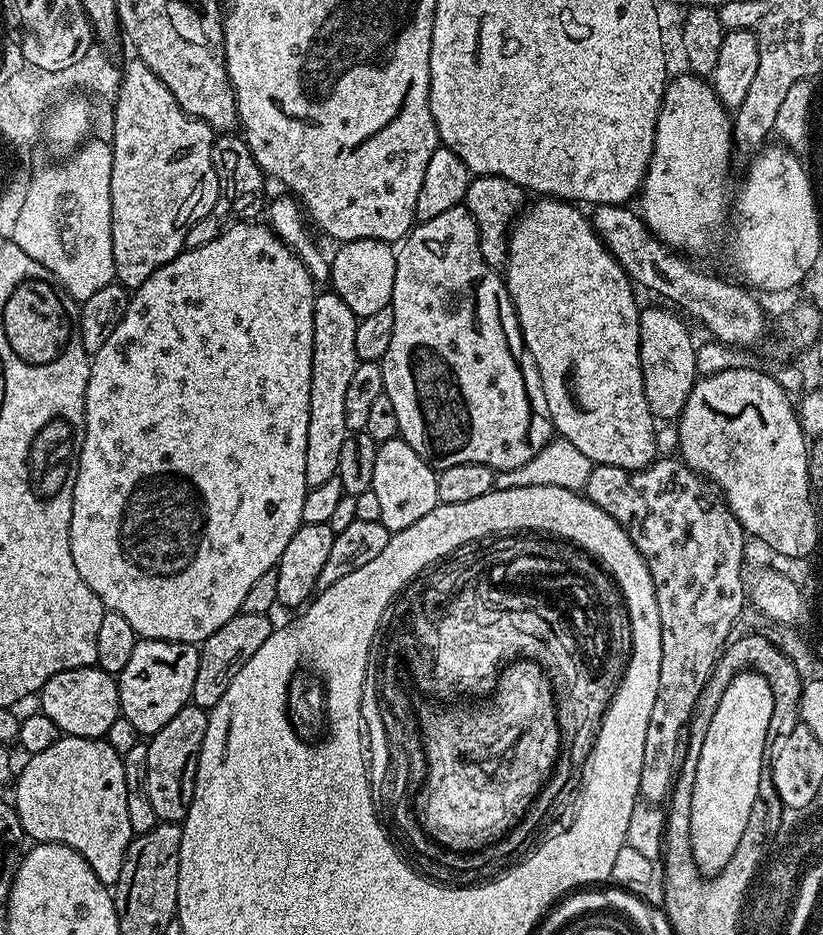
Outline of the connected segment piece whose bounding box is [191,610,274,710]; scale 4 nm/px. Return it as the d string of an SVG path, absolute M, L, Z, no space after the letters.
M242 610L234 618L230 618L230 622L226 622L226 626L214 630L214 634L210 634L210 638L202 641L199 645L198 675L194 677L191 703L197 704L198 707L205 710L210 710L215 706L218 698L222 698L222 694L226 694L226 686L230 686L230 682L234 682L234 674L238 674L238 670L242 670L242 666L246 666L246 662L250 662L250 658L254 658L258 646L262 646L262 642L266 642L266 638L270 638L274 627L273 621L270 621L268 616L250 614Z

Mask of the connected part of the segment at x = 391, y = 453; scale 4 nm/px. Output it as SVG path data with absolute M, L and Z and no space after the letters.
M403 438L388 440L377 447L374 458L374 482L370 490L378 498L382 509L379 520L390 533L406 530L406 526L414 526L418 518L430 514L430 510L434 510L440 503L436 472Z

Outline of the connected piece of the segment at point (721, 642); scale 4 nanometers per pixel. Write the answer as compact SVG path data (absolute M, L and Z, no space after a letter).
M657 458L653 460L647 468L639 468L636 472L622 470L618 466L606 466L605 464L595 465L583 491L586 493L588 500L594 502L594 506L606 510L606 514L610 514L618 522L618 526L622 526L622 530L626 530L626 534L634 542L634 546L644 555L644 561L650 570L650 578L656 587L658 618L662 622L662 671L658 674L658 694L654 697L654 711L650 713L650 722L646 722L646 750L642 750L640 796L643 797L647 803L660 806L669 799L672 785L676 782L678 770L674 766L674 757L675 740L678 739L679 729L682 726L691 724L696 703L702 694L702 686L706 686L706 682L710 678L714 666L720 660L721 652L724 651L726 645L729 643L732 624L735 619L738 618L739 612L742 611L746 605L746 580L744 584L746 561L744 548L740 544L740 529L742 525L738 522L738 518L732 513L730 506L725 502L723 494L720 493L720 489L717 488L712 481L707 480L706 477L700 475L700 473L693 470L690 465L684 463L684 461L679 458Z

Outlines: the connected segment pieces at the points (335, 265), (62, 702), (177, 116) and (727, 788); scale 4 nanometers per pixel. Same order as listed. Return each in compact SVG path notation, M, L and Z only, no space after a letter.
M346 240L330 256L330 288L357 318L389 307L394 290L396 252L386 240Z
M98 666L75 668L54 674L38 693L39 711L46 713L50 722L60 727L65 736L86 738L107 737L110 726L122 715L120 711L120 686L117 677Z
M132 58L128 65L123 65L120 89L114 103L114 111L110 202L112 203L112 253L114 254L114 270L116 271L115 279L125 288L135 290L139 288L142 282L146 282L146 278L150 278L150 274L154 274L154 270L158 270L166 262L170 262L174 257L185 251L184 239L188 229L192 227L195 221L206 218L206 214L210 214L210 210L214 210L216 200L220 196L220 179L214 170L214 162L212 161L214 129L206 122L188 116L186 110L182 110L182 106L178 106L174 94L170 94L166 82L162 82L162 78L158 78L158 74L154 74L154 70L150 70L150 66L146 66L146 62L142 62L139 58Z
M741 670L736 677L726 686L726 694L722 694L722 702L718 702L718 710L714 710L714 718L710 718L710 726L706 729L706 739L702 741L702 754L698 758L698 766L694 770L694 794L690 798L690 846L692 847L692 857L696 863L696 868L708 878L717 876L724 871L724 867L730 862L734 850L738 850L738 842L742 842L742 834L746 834L746 822L750 822L750 810L761 799L760 779L766 776L766 749L770 744L770 722L774 714L774 694L770 682L759 670Z

